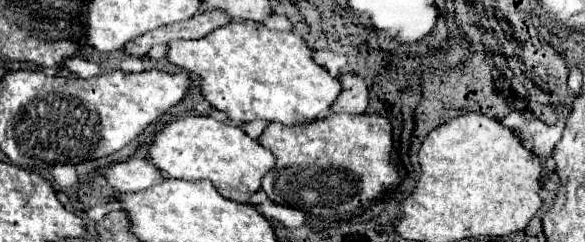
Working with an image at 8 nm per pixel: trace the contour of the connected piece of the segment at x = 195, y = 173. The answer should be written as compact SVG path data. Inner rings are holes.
M183 117L165 125L151 143L149 159L155 167L175 179L207 179L227 199L247 201L261 189L261 179L275 165L269 149L249 137L241 127L225 125L213 117Z

